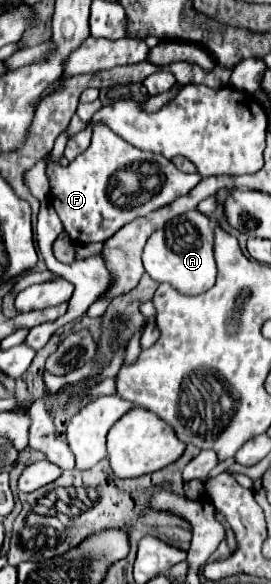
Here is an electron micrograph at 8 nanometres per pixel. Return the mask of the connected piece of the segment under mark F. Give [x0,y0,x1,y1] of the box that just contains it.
[48,123,202,245]

